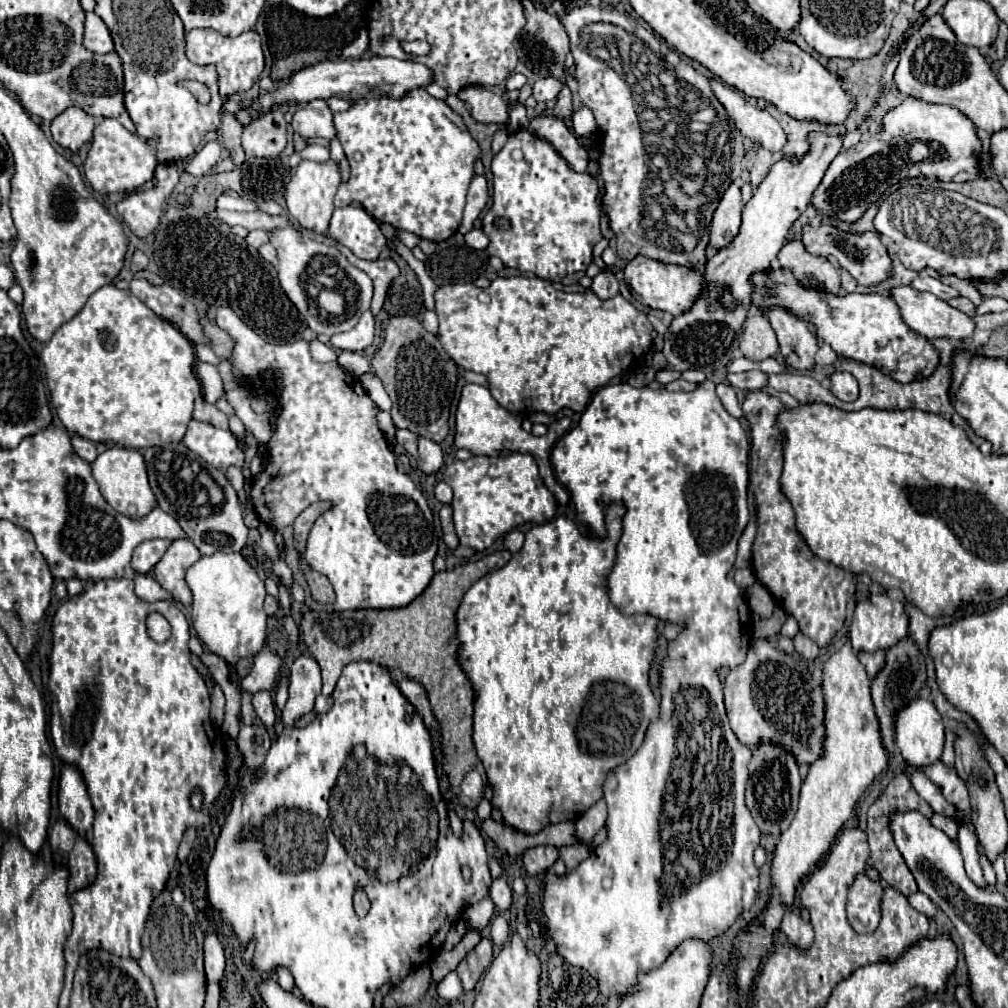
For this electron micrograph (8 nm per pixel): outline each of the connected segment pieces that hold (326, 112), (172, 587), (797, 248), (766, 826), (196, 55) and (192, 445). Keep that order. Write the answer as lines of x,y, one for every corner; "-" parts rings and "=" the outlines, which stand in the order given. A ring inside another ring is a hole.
314,100
298,108
292,118
294,150
302,152
308,146
306,144
308,138
324,138
324,140
336,138
336,128
332,118
334,114
328,108
326,100
=
174,540
166,554
154,566
156,582
164,590
168,590
174,596
174,600
178,600
182,606
192,604
192,594
184,582
184,574
198,560
200,552
190,540
=
800,238
788,240
778,252
780,266
792,270
802,286
824,288
826,292
840,294
840,272
830,258
818,258
808,254
=
760,742
752,750
752,760
748,764
750,778
746,782
746,806
764,834
778,836
782,834
790,822
794,820
796,808
798,808
798,796
800,796
800,768
782,746
774,746
774,742
=
196,28
186,32
186,56
194,64
212,64
218,70
218,82
220,82
220,94
222,98
228,98
234,92
248,92
260,78
264,70
264,52
262,42
256,30
248,30
246,34
240,34
236,38
228,38
218,34
210,28
=
192,418
182,444
222,472
230,466
240,468
244,464
244,450
234,434
230,430
218,430
208,422
198,422

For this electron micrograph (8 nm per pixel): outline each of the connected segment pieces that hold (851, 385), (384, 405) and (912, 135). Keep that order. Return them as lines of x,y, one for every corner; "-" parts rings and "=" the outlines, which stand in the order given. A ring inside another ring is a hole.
834,372
830,376
830,384
832,384
832,394
838,396
844,402
854,402
858,398
858,382
852,374
848,372
=
366,372
360,376
360,384
362,388
368,392
368,396
378,404
380,410
389,411
392,407
390,396
384,390
382,380
374,374
374,372
=
906,98
900,106
892,108
882,122
878,132
872,132
866,140
856,146
842,150
828,166
818,190
814,190
812,206
822,220
838,220
854,224
862,214
878,202
886,190
902,180
912,180
912,142
924,142
930,148
928,162
920,162
918,170
926,178
942,182
966,182
980,176
978,152
980,138
974,132
974,124
952,106
928,104
916,98

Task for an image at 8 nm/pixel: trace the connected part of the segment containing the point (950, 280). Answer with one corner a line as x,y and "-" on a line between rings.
942,276
940,278
944,284
948,284
948,286
952,286
952,288
956,288
958,290
958,294
960,296
966,296
968,300
972,300
976,306
980,306
982,304
982,294
978,294
978,288
970,282
970,280
960,280
960,278
954,278
954,276

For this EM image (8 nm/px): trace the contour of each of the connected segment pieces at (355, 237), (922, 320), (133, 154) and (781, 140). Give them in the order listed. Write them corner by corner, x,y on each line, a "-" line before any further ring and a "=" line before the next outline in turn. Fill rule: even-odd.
346,206
334,210
328,234
350,248
362,260
376,260
386,248
386,236
364,208
=
898,286
890,290
890,296
894,298
894,302
900,308
902,320
918,334
926,336
926,338
954,338
954,340
962,340
966,346
972,346
972,334
974,334
974,322
972,318
968,318
966,314
962,314
960,310
948,306
944,300
940,300
938,296
930,294
930,292
918,292
910,286
=
104,118
100,124
96,124
88,156
84,160
84,178
96,192
100,194
134,192
140,186
144,186
148,180
152,180
156,166
158,158
154,152
154,140
142,142
136,134
130,134
114,118
=
710,78
710,88
722,106
728,110
736,128
758,146
770,150
773,154
781,153
786,144
786,134
782,126
766,112
752,106
742,94
722,84
720,80

